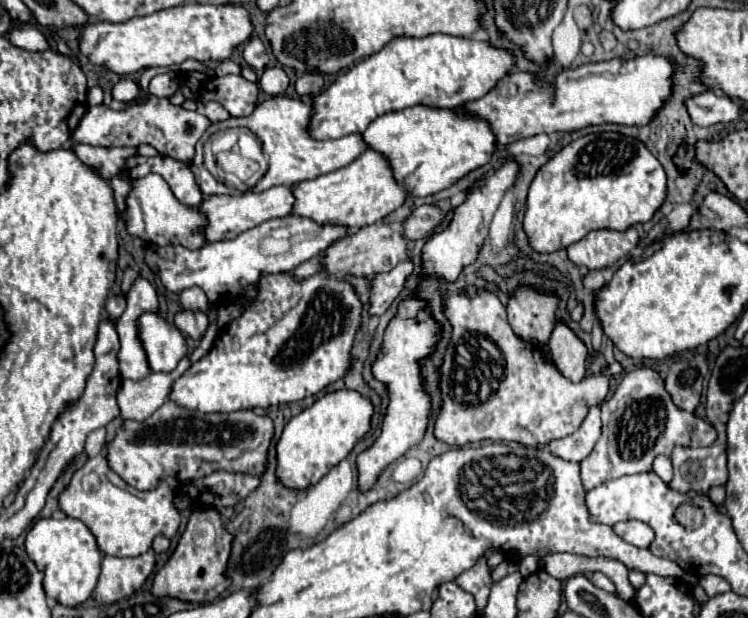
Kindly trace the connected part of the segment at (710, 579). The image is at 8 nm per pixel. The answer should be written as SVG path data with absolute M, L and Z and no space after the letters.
M708 574L704 578L700 578L700 584L704 586L704 592L714 596L714 594L722 594L722 592L728 592L730 590L730 584L720 578L720 576L714 576L714 574Z

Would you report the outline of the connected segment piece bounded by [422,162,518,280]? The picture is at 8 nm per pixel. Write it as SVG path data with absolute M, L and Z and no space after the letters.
M506 162L500 170L494 172L494 176L486 178L486 184L480 190L472 190L464 204L460 204L454 212L452 224L438 236L432 236L424 246L424 272L430 276L440 276L444 280L456 280L460 270L468 264L472 264L478 256L478 248L488 236L488 226L492 222L492 216L504 196L504 192L514 184L518 166L514 162Z

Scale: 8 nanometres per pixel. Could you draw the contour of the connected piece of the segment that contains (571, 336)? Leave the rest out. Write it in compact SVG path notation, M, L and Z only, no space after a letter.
M562 320L554 322L548 348L552 354L552 362L568 380L580 382L586 376L586 364L590 358L586 344Z

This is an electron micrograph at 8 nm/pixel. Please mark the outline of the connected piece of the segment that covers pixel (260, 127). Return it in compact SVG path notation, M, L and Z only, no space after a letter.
M274 96L274 98L258 104L256 110L250 116L228 118L224 122L212 124L196 144L195 156L191 165L191 170L195 174L196 182L198 182L201 192L207 196L218 195L218 192L220 192L220 188L216 188L216 191L214 191L215 187L204 187L204 185L212 183L214 177L203 165L203 146L210 135L217 130L224 130L224 128L244 126L244 128L252 130L262 140L262 148L264 148L264 152L268 156L270 166L268 166L268 172L264 174L264 178L256 184L256 188L254 188L256 192L268 190L268 188L272 188L276 184L296 186L296 184L300 184L304 180L312 180L312 178L318 178L322 174L334 172L334 170L344 168L350 162L354 162L368 148L364 138L362 138L362 134L348 134L348 136L338 138L338 140L316 140L316 138L312 138L310 130L308 130L312 116L314 116L314 108L312 108L310 102L306 102L306 100L292 100L292 98L286 98L286 96Z

